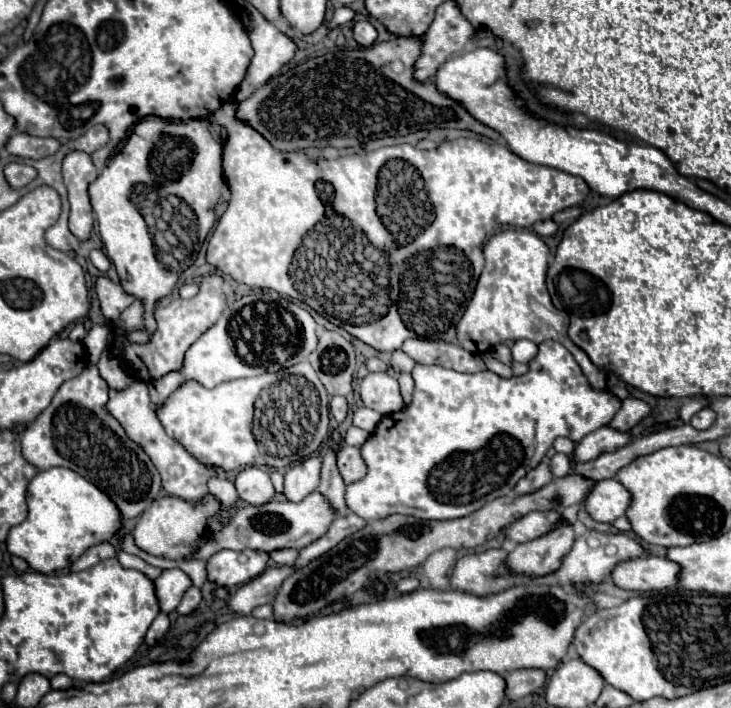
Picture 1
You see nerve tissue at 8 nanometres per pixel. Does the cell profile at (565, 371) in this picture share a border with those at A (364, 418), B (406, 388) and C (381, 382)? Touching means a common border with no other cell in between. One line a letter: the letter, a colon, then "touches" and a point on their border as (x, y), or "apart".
A: touches (377, 424)
B: touches (413, 388)
C: touches (394, 411)

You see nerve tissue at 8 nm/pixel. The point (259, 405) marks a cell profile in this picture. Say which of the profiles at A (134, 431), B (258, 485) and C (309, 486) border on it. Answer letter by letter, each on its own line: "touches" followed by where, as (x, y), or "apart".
A: touches (179, 441)
B: touches (253, 465)
C: touches (300, 461)

